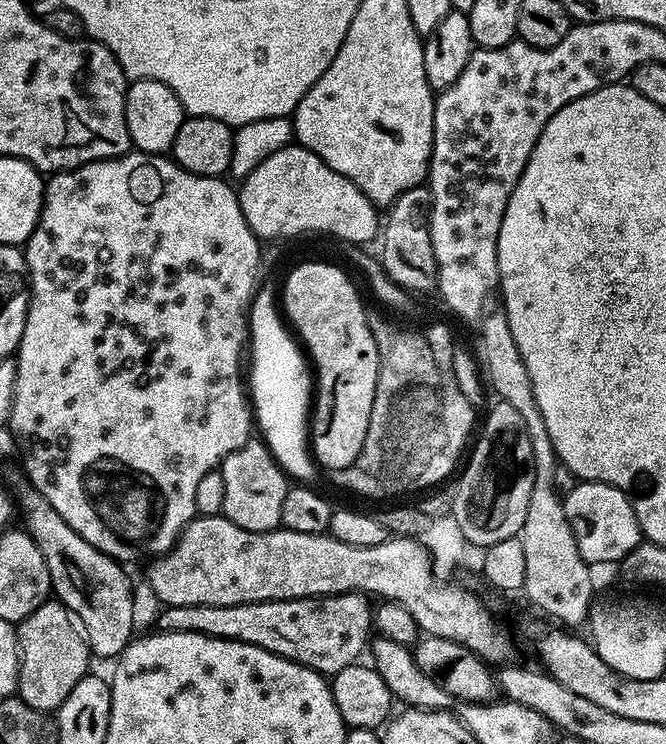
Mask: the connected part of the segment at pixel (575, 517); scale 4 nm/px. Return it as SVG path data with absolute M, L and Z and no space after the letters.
M597 480L577 482L574 490L570 490L570 494L566 494L562 499L566 510L566 522L570 522L570 530L574 530L574 542L578 542L578 554L582 554L582 558L589 566L612 563L615 565L624 560L626 554L630 554L630 550L634 550L642 543L640 519L636 517L636 511L628 493L621 488L600 484Z

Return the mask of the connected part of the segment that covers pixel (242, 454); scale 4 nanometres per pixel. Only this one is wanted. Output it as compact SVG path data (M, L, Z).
M249 438L241 448L220 461L218 471L226 486L223 515L230 522L251 532L271 532L281 527L282 498L286 498L290 480L263 439Z

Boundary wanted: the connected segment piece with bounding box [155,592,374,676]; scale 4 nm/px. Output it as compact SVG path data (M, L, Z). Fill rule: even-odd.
M344 592L342 595L263 600L226 607L165 607L155 627L162 632L198 632L223 640L246 642L295 660L321 675L333 676L354 664L362 650L367 649L374 626L374 612L368 603L363 593Z

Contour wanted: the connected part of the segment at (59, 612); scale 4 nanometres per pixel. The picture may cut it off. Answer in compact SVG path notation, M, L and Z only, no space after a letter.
M55 598L38 606L34 614L18 624L20 646L20 676L16 679L19 699L34 710L45 714L55 713L66 702L70 690L78 686L83 676L89 675L90 649L88 637L76 615Z

